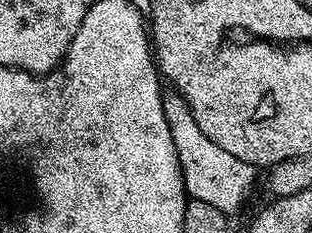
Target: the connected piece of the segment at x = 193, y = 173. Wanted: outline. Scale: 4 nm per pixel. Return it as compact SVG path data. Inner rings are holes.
M178 94L164 95L163 113L165 122L169 122L169 134L173 134L173 146L177 146L177 158L188 197L209 202L209 206L217 206L217 210L234 214L246 202L255 184L255 165L241 162L241 158L233 158L233 154L221 150L217 142L209 142L209 138L201 134L201 126L197 126L189 106Z

